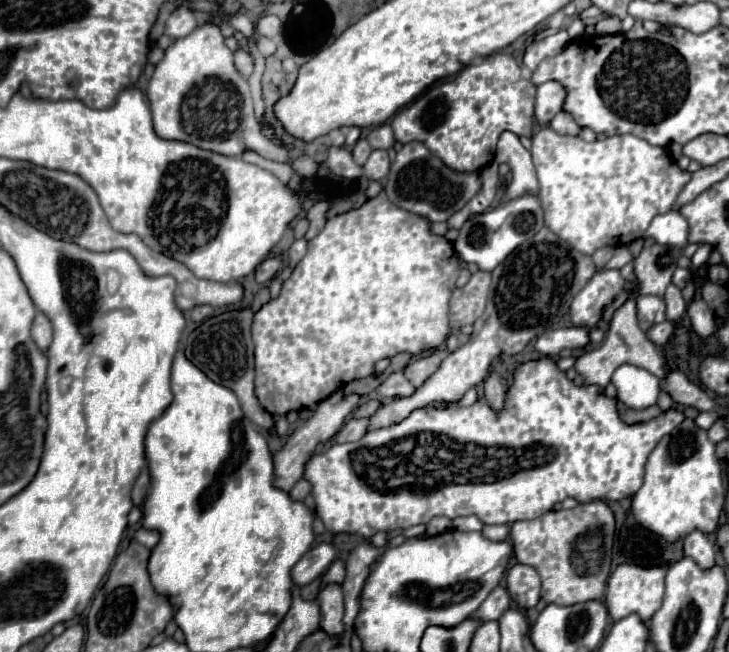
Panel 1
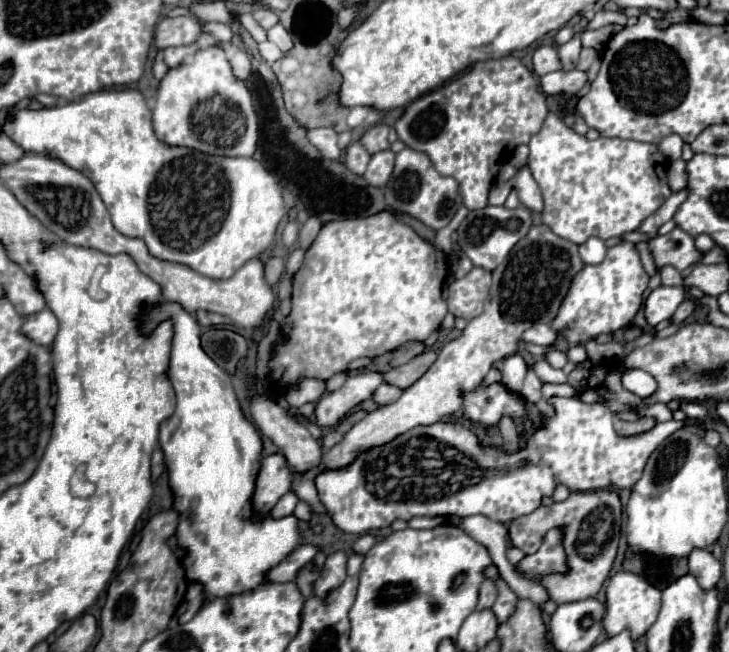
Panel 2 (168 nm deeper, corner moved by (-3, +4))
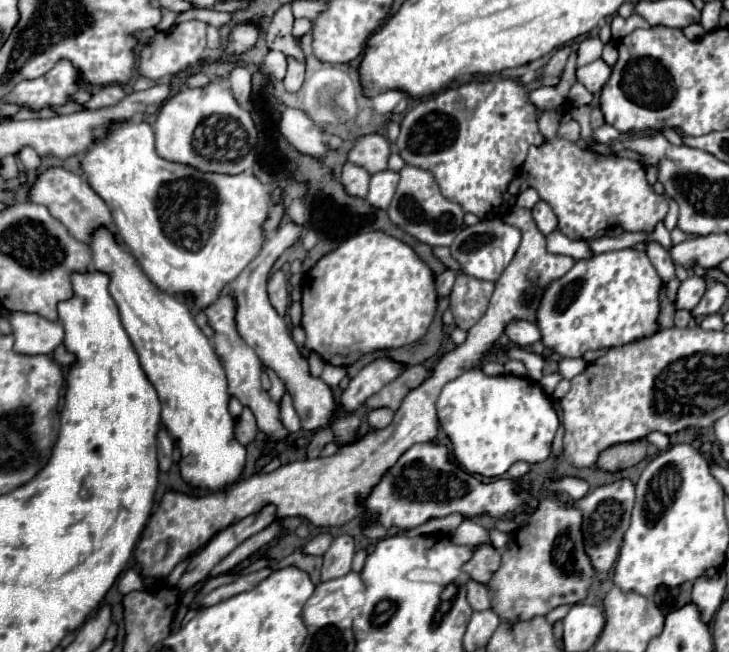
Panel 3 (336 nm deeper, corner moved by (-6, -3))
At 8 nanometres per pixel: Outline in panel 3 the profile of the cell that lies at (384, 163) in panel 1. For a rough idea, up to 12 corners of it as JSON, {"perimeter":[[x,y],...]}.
{"perimeter":[[384,169],[370,177],[368,203],[388,209],[400,175]]}

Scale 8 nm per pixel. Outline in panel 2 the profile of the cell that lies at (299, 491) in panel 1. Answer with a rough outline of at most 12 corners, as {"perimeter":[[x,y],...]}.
{"perimeter":[[287,494],[269,512],[271,518],[283,518],[293,512],[297,496]]}

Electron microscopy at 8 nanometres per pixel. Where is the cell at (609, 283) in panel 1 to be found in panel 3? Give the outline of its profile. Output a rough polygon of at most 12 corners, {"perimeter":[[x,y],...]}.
{"perimeter":[[636,249],[548,285],[538,327],[562,357],[658,331],[662,279]]}

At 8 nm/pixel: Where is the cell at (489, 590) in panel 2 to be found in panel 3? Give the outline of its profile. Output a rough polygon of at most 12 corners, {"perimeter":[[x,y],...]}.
{"perimeter":[[468,583],[468,603],[474,611],[492,607],[488,589]]}

